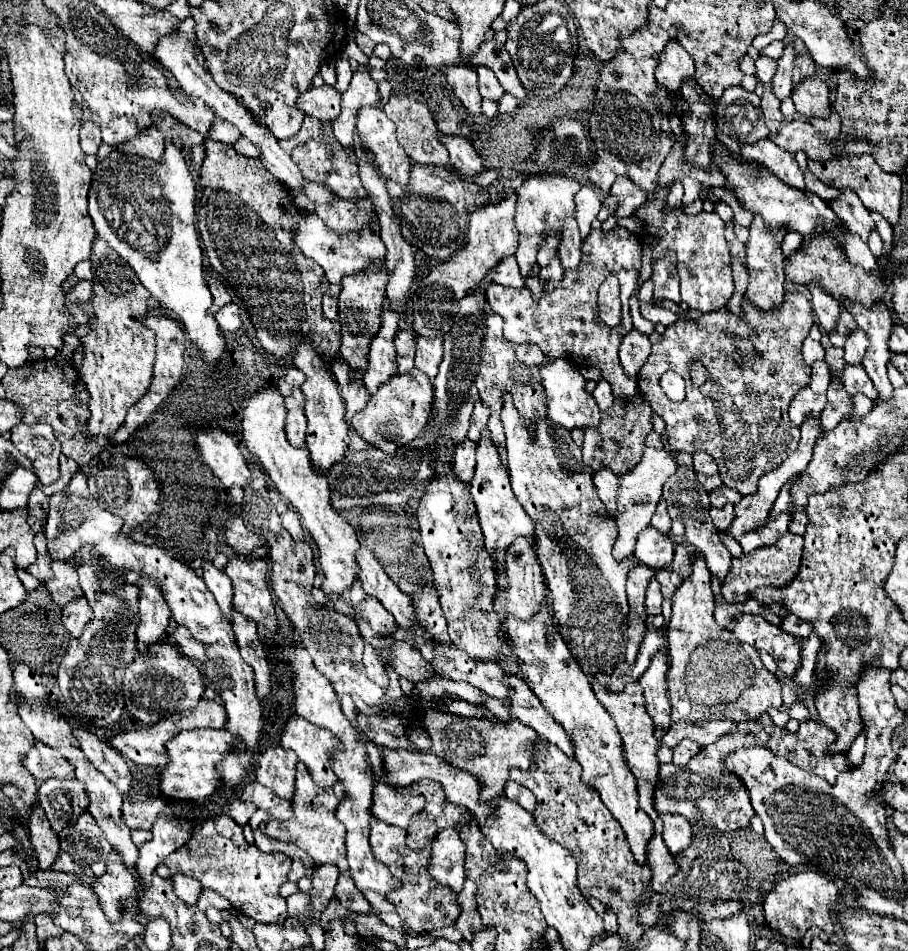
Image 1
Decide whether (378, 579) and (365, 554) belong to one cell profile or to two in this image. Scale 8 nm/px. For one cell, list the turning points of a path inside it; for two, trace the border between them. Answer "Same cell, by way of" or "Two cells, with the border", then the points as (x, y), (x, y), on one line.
Same cell, by way of (380, 575)

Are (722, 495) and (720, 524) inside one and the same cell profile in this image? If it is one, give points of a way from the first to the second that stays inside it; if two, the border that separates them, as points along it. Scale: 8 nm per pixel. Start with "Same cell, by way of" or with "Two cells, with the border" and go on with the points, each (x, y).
Two cells, with the border (711, 506), (719, 508), (723, 505), (734, 505)

